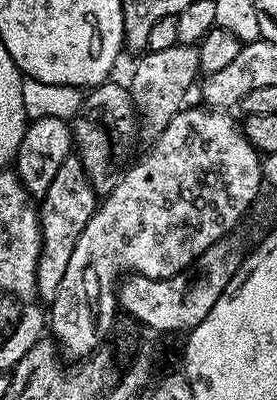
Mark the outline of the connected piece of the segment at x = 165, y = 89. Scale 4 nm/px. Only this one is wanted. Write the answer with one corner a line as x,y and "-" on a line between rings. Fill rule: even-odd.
177,44
161,50
148,50
137,58
140,59
136,62
136,71
132,74
132,82
130,81
132,103
136,106
139,133
143,137
145,134
148,140
155,140
166,128
166,124
170,124
175,114
185,109
184,97
191,90
193,93
197,85
196,74
198,75
197,67
200,64
200,47
199,45

